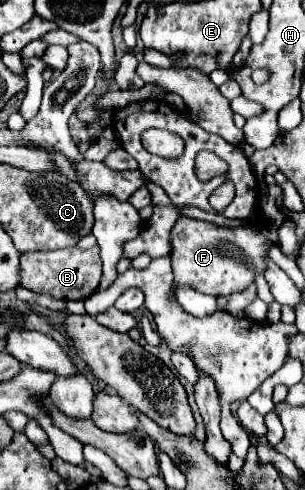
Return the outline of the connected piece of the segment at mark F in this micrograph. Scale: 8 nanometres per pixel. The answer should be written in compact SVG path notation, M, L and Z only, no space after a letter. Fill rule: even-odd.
M181 216L171 232L171 264L175 282L185 282L209 296L229 296L233 292L243 292L255 282L257 274L265 272L269 242L271 240L251 226L229 228ZM227 254L239 254L239 258L231 258Z

